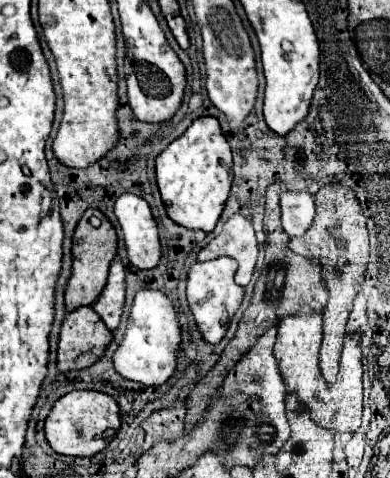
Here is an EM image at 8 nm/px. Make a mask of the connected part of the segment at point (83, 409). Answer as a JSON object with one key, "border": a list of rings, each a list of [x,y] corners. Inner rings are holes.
{"border":[[[71,391],[63,395],[45,421],[45,435],[53,451],[69,457],[93,457],[101,453],[121,429],[121,411],[113,397],[101,391]]]}

